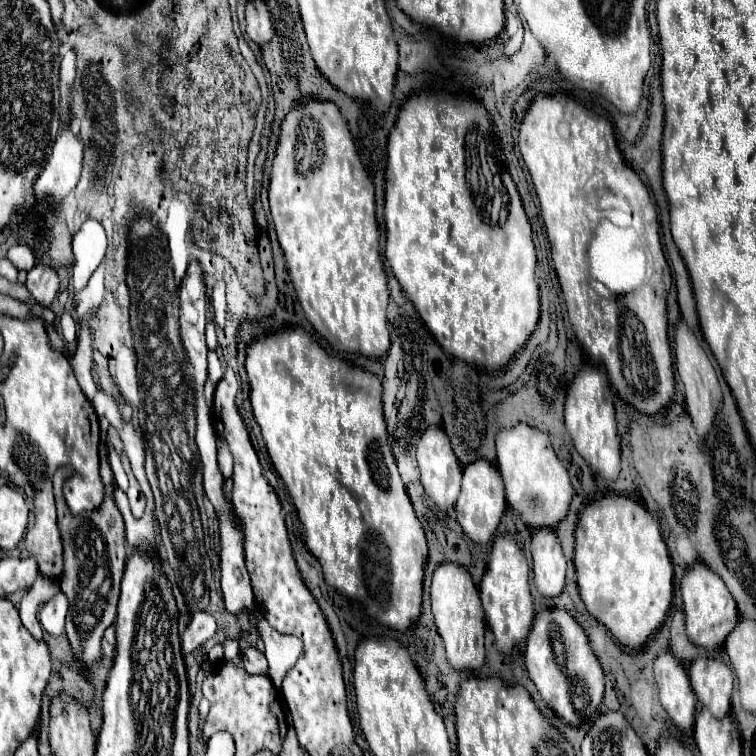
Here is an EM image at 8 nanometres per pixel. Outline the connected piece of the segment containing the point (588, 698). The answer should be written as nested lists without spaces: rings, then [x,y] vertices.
[[[547,608],[535,616],[533,628],[525,640],[525,666],[539,696],[567,724],[589,728],[595,722],[605,692],[605,674],[591,650],[585,630],[569,610]]]

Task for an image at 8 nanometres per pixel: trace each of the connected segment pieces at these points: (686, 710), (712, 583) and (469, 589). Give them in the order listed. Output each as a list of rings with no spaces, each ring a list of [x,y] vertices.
[[[661,652],[655,658],[655,682],[659,686],[659,700],[679,730],[691,730],[695,722],[695,694],[689,686],[685,666],[671,654]]]
[[[697,560],[691,568],[687,568],[683,580],[681,580],[681,594],[683,594],[683,612],[685,612],[685,622],[687,622],[687,634],[689,640],[697,646],[703,648],[715,648],[723,646],[725,638],[733,630],[735,622],[739,620],[739,610],[729,594],[725,582],[709,566],[705,566],[701,560]]]
[[[445,562],[435,568],[431,582],[431,606],[435,614],[435,624],[445,640],[447,658],[457,670],[479,670],[485,662],[483,634],[485,634],[485,612],[475,590],[469,570],[455,562]]]

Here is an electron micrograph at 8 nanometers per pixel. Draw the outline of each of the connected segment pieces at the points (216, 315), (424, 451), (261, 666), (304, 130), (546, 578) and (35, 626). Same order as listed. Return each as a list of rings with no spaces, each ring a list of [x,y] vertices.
[[[219,280],[213,288],[211,294],[211,306],[213,306],[213,320],[219,328],[225,326],[225,314],[227,314],[227,304],[225,304],[225,282]]]
[[[429,426],[429,430],[423,432],[423,436],[417,442],[417,462],[419,462],[419,470],[421,470],[421,484],[427,492],[427,496],[443,512],[453,508],[459,498],[459,490],[461,490],[461,464],[457,462],[451,442],[449,442],[445,430],[441,430],[441,426]]]
[[[247,646],[243,650],[243,666],[249,674],[267,674],[267,660],[263,652],[259,652],[253,646]]]
[[[303,98],[285,116],[271,168],[269,204],[277,238],[287,260],[287,270],[307,320],[339,352],[359,352],[375,358],[385,356],[389,350],[385,316],[389,290],[375,218],[375,186],[357,154],[349,126],[345,126],[345,118],[341,118],[341,112],[333,102]]]
[[[533,530],[531,538],[533,574],[543,596],[559,596],[565,586],[567,560],[555,530]]]
[[[41,572],[37,574],[35,582],[25,590],[23,594],[23,600],[21,600],[21,606],[19,606],[19,612],[21,612],[21,622],[25,624],[25,628],[37,638],[41,640],[43,638],[43,626],[39,622],[39,610],[45,602],[53,600],[57,594],[61,592],[61,586],[57,580],[49,580],[45,578]]]

